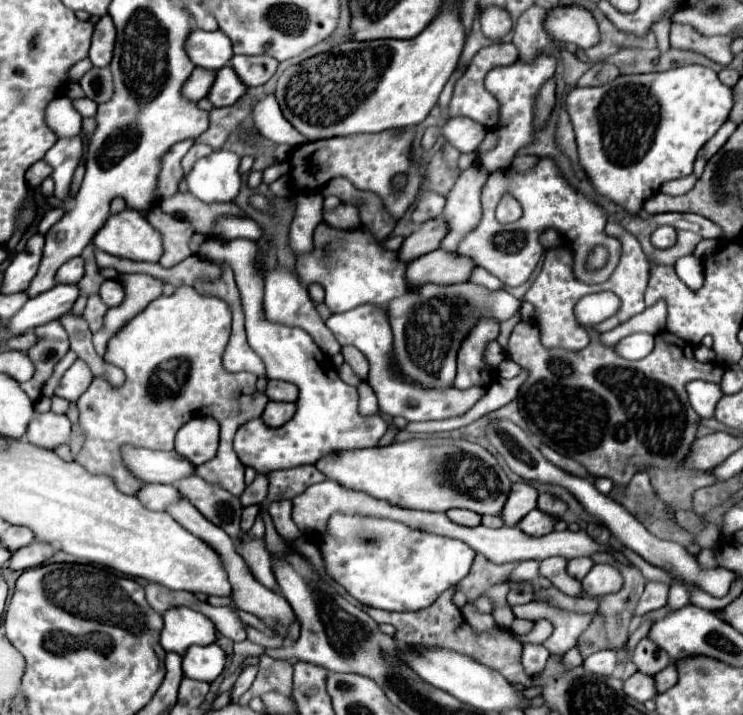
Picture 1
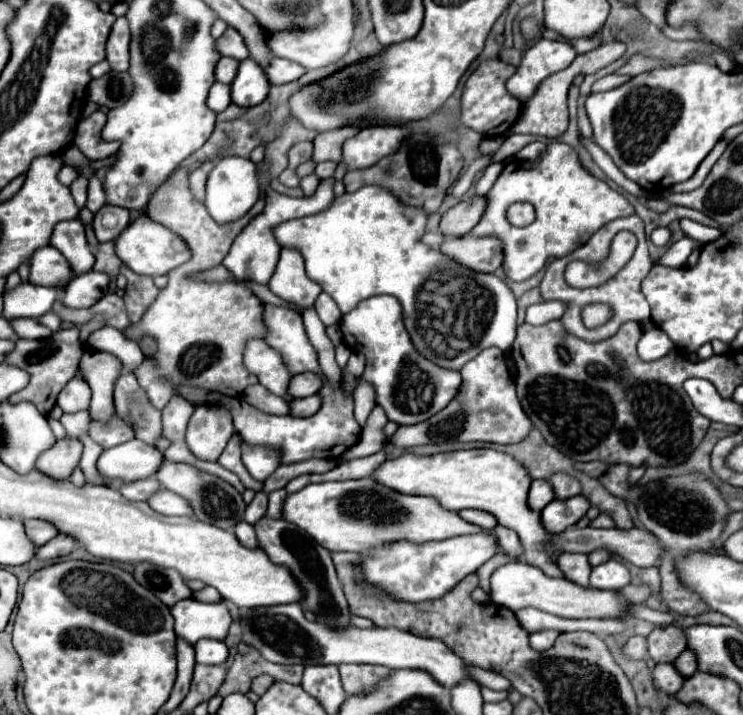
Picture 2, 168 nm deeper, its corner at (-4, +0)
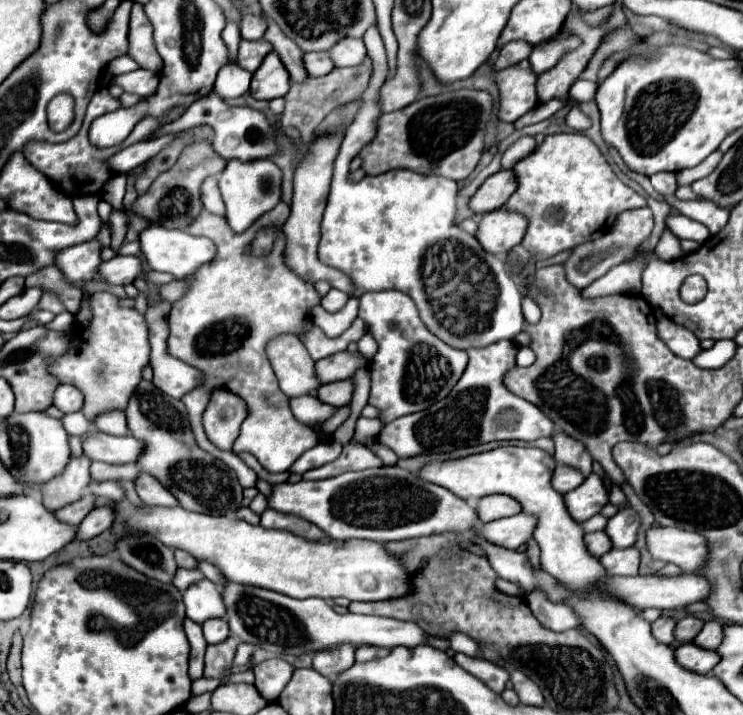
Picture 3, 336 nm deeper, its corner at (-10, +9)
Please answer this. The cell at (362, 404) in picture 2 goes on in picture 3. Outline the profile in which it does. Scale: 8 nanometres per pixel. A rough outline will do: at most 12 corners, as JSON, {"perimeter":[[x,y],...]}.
{"perimeter":[[358,418],[350,442],[366,444],[380,434],[378,418]]}

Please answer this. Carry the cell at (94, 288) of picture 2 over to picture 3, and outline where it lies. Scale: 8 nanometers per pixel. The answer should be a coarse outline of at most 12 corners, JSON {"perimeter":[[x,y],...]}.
{"perimeter":[[114,256],[100,264],[108,284],[132,284],[142,274],[138,256]]}

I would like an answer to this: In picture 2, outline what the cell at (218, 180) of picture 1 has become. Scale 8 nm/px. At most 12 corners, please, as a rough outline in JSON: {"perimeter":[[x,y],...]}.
{"perimeter":[[222,157],[208,175],[204,205],[228,223],[258,201],[256,165]]}

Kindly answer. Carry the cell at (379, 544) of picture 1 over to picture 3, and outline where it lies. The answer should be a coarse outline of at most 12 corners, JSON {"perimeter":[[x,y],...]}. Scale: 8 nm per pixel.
{"perimeter":[[536,516],[482,524],[476,534],[516,550],[532,538]]}

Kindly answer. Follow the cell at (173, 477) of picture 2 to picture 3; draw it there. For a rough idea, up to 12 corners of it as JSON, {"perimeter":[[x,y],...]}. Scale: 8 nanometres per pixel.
{"perimeter":[[142,380],[128,402],[138,470],[184,510],[242,506],[234,470],[198,448],[186,406]]}

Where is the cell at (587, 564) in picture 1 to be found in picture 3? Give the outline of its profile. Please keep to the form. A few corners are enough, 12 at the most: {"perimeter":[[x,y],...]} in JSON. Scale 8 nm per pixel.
{"perimeter":[[630,506],[612,516],[606,526],[614,548],[634,546],[638,512]]}

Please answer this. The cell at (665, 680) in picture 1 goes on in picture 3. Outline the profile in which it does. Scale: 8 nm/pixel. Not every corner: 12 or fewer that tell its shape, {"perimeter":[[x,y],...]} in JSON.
{"perimeter":[[716,620],[704,624],[694,644],[716,650],[724,638],[724,626]]}

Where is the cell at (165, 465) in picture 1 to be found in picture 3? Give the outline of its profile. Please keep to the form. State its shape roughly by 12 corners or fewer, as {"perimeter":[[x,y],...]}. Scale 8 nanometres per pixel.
{"perimeter":[[94,432],[82,442],[90,460],[128,464],[138,460],[144,444]]}

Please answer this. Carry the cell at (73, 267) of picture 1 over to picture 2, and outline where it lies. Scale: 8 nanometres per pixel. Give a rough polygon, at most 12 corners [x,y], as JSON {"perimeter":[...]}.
{"perimeter":[[60,221],[50,237],[74,273],[94,255],[80,221]]}

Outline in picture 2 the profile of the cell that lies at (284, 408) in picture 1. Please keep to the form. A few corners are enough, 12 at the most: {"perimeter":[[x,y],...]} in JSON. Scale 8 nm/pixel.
{"perimeter":[[320,395],[292,399],[292,417],[310,417],[320,409]]}

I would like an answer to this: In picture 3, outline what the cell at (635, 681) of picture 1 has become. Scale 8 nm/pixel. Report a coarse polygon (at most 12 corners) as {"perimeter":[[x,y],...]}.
{"perimeter":[[694,642],[676,648],[676,660],[692,672],[710,674],[720,654]]}

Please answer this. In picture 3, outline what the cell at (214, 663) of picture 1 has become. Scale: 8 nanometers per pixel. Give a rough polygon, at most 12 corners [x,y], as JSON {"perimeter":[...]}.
{"perimeter":[[224,618],[202,624],[208,644],[224,642],[230,634]]}

